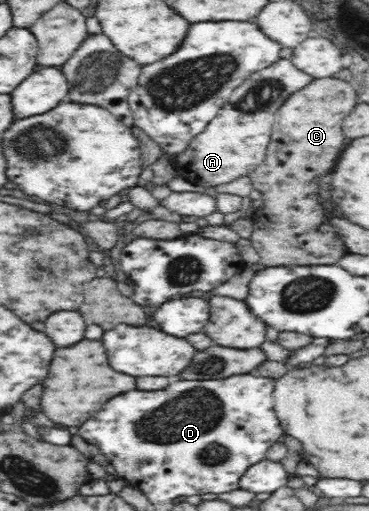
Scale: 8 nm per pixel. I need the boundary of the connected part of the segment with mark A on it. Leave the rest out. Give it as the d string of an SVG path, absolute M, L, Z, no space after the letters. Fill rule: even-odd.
M280 58L257 74L251 74L247 82L242 82L243 86L237 86L239 90L231 93L229 100L205 129L187 142L189 146L172 157L177 174L207 188L248 176L264 161L275 122L273 115L289 94L306 88L311 80L314 78L310 74L299 70L290 59L285 58Z

